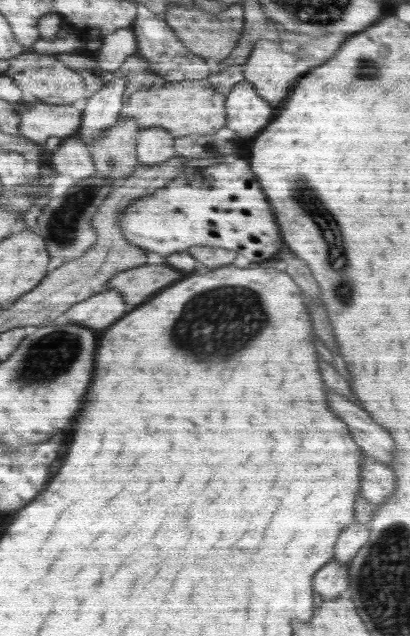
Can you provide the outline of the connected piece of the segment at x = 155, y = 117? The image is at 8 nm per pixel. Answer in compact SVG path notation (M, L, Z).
M194 79L164 83L162 87L150 87L136 91L124 103L119 120L134 120L140 130L158 127L172 138L216 134L226 126L224 94L216 92L207 79Z

